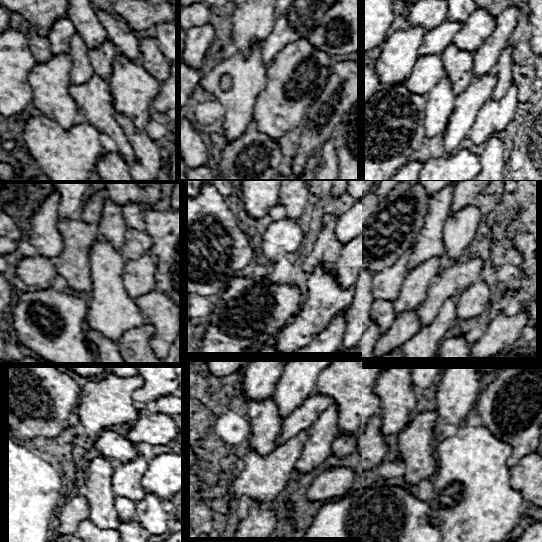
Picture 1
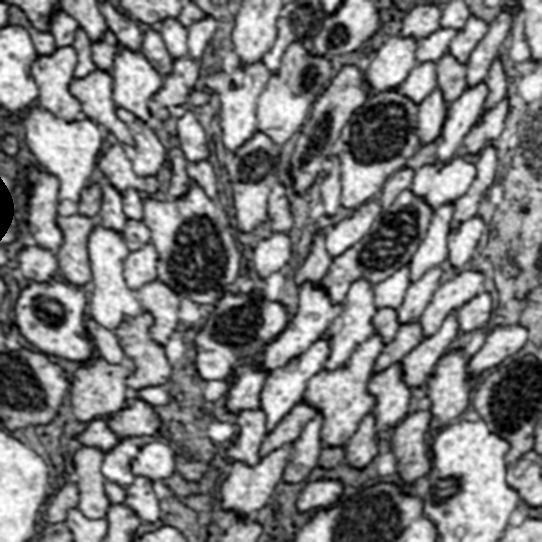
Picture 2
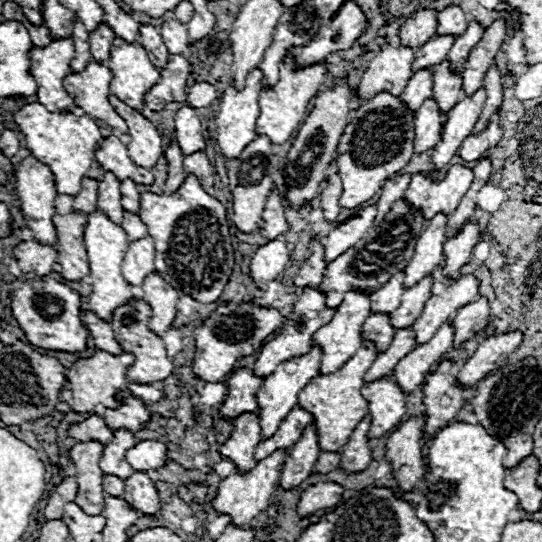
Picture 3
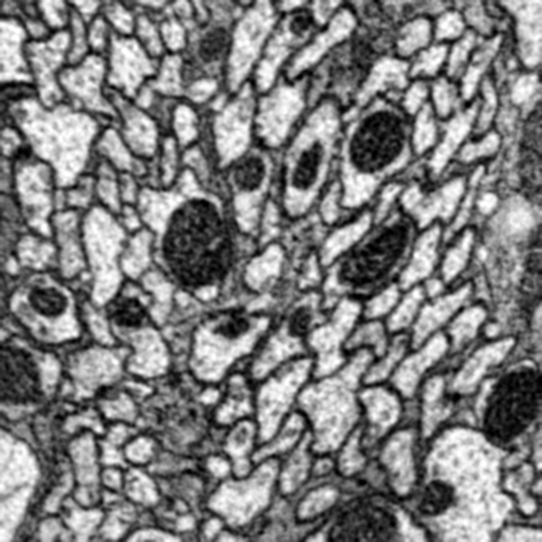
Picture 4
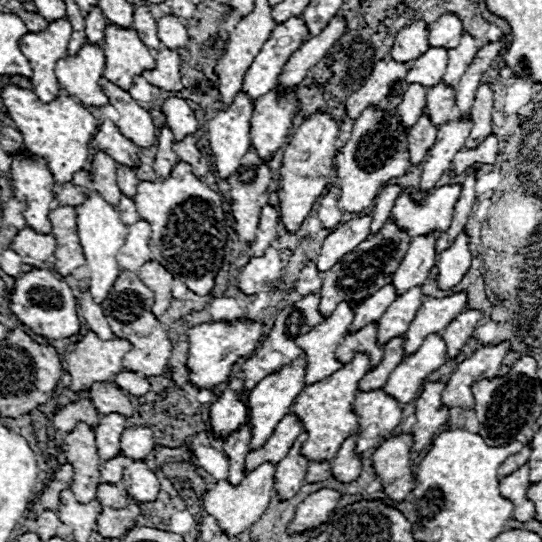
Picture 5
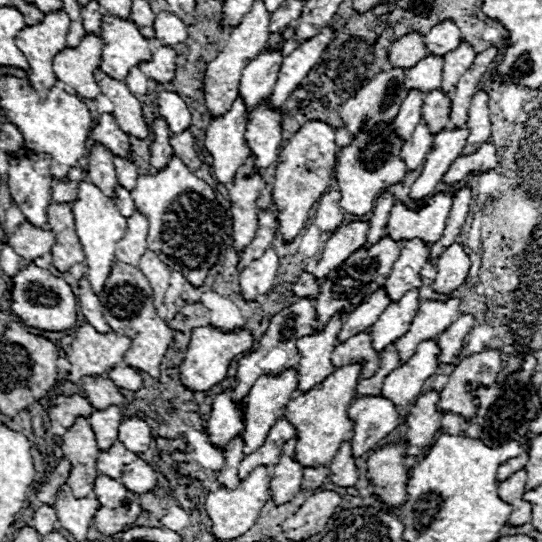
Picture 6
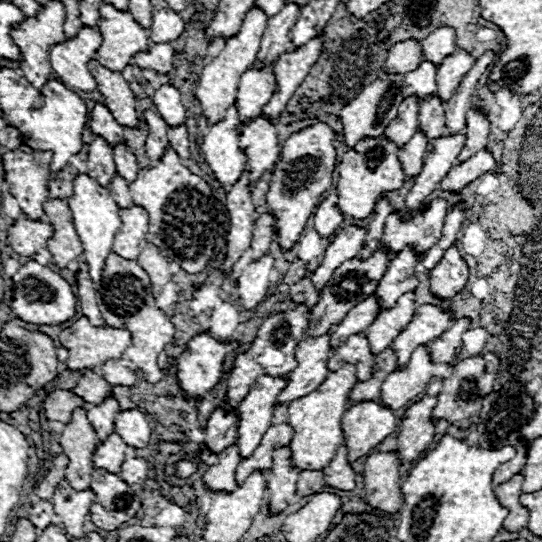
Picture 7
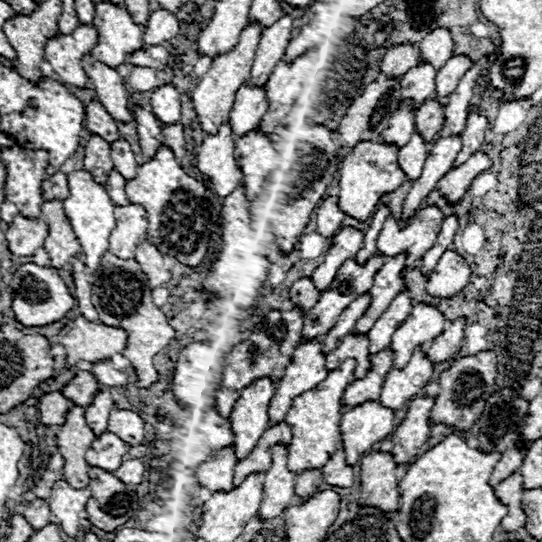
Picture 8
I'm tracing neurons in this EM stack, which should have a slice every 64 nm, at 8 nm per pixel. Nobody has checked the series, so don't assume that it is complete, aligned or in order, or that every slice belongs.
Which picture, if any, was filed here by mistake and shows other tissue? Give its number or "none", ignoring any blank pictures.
none

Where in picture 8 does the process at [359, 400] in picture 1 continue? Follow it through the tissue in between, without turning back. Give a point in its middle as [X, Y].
[315, 415]

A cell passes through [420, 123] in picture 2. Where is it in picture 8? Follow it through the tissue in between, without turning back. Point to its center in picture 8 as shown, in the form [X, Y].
[411, 157]

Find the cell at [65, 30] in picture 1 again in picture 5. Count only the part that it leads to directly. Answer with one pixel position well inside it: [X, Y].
[48, 1]

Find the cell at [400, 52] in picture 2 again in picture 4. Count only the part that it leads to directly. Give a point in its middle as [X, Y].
[389, 76]

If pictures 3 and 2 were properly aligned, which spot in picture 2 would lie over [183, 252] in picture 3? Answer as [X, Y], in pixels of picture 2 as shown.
[183, 252]

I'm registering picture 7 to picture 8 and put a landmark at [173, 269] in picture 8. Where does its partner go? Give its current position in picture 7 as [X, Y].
[174, 264]

